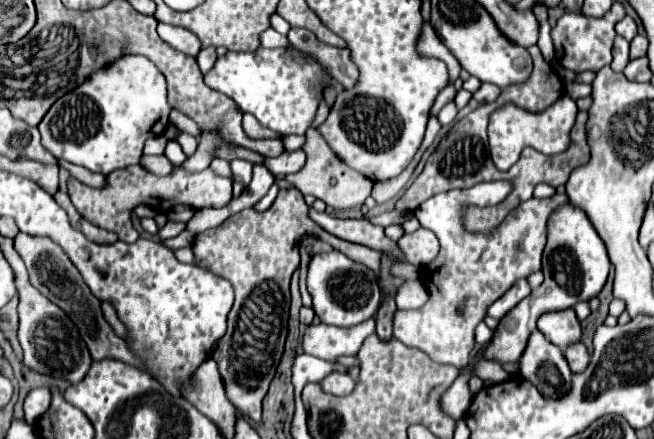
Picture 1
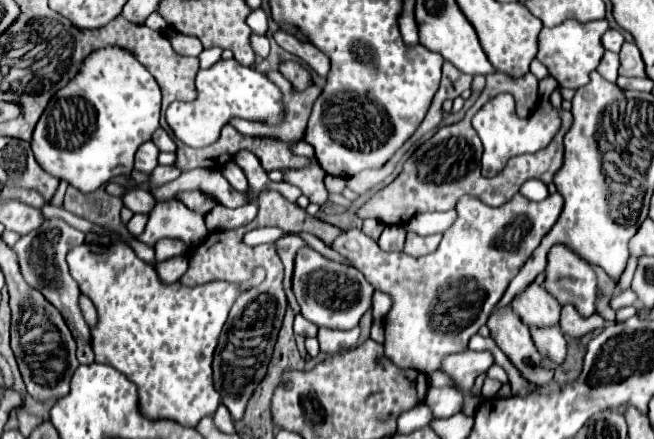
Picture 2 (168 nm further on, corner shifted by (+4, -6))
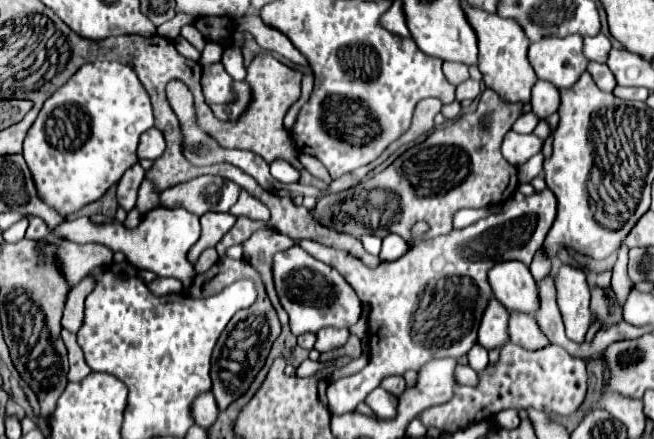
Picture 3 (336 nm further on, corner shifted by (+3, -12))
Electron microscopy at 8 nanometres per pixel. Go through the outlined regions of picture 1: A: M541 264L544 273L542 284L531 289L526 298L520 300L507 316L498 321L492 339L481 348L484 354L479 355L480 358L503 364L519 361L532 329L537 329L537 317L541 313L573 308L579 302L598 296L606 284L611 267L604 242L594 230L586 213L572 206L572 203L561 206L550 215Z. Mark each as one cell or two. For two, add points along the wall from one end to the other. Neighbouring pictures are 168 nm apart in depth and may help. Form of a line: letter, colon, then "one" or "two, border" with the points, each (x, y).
A: one

